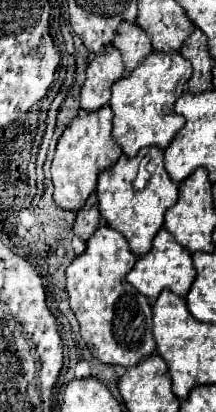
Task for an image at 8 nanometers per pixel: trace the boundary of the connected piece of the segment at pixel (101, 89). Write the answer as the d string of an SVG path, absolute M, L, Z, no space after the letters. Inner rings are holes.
M108 47L106 55L92 57L86 69L86 83L80 93L80 107L84 111L98 111L110 103L110 89L124 77L124 63L120 51Z

